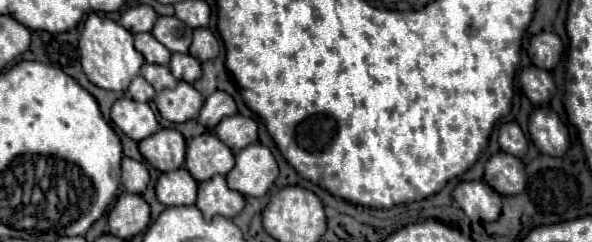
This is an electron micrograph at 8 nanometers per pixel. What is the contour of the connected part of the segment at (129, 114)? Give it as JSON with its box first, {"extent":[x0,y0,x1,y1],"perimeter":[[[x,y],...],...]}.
{"extent":[110,97,160,143],"perimeter":[[[122,97],[112,105],[110,119],[120,131],[124,131],[126,137],[130,137],[136,143],[160,129],[150,105],[130,101],[128,97]]]}

